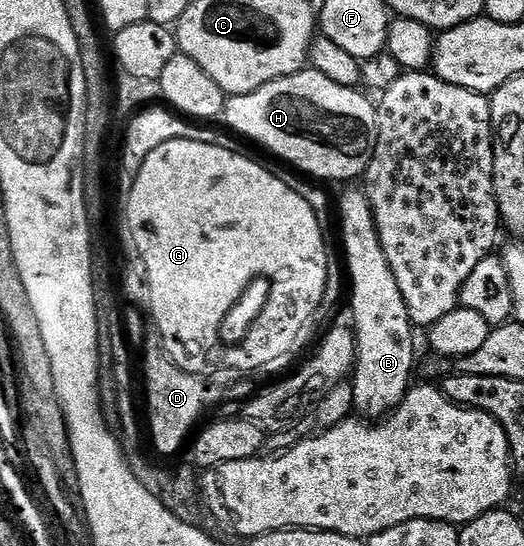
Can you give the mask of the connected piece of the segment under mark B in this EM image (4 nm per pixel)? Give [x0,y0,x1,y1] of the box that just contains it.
[339,188,417,419]

